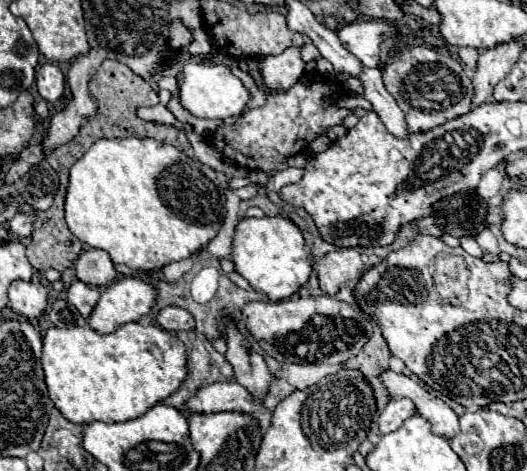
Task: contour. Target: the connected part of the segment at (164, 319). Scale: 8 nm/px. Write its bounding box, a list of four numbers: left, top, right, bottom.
[155,307,195,331]

